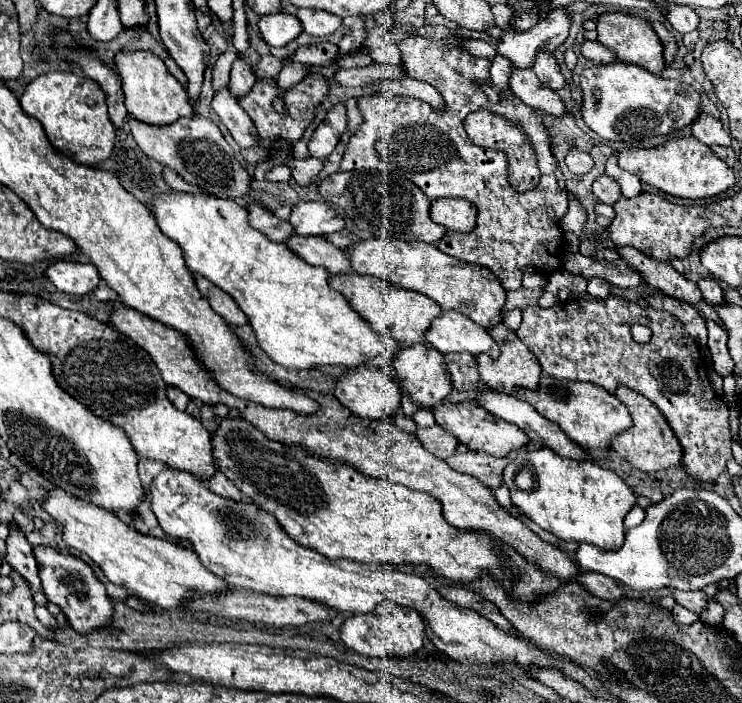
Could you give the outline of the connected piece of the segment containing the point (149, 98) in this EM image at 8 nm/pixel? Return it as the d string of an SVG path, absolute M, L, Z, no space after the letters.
M135 51L135 53L117 53L115 55L115 71L121 75L123 93L125 93L125 107L129 115L137 121L147 125L171 125L181 117L195 117L195 109L189 103L189 95L185 87L167 71L165 63L149 53L149 51Z

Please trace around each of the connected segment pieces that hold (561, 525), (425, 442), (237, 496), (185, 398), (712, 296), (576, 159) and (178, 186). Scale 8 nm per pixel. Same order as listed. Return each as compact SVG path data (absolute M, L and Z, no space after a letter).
M553 449L521 451L503 471L503 481L509 487L511 501L541 529L557 535L563 541L593 543L613 551L623 545L623 517L635 505L635 495L625 481L603 465L583 459L575 461L559 457Z
M439 427L417 429L415 435L417 435L419 443L421 443L429 453L433 453L433 455L437 455L437 457L441 457L441 459L443 459L443 451L445 451L445 449L453 449L449 443L455 441L455 439L453 439L453 437L447 437L447 435L443 437L443 431L441 431Z
M215 473L209 481L207 481L207 487L217 493L217 495L223 495L223 497L229 497L229 499L235 499L235 501L241 501L243 495L241 491L227 479L223 477L223 473Z
M167 387L167 399L179 409L179 411L185 411L187 409L187 405L189 405L189 395L187 393L183 393L183 391L179 391L177 387Z
M701 279L699 281L699 289L701 289L701 293L703 293L703 301L709 305L709 307L717 307L717 305L723 305L725 301L723 301L723 291L721 291L721 287L719 287L719 283L717 281L713 281L713 279Z
M569 149L567 155L565 155L565 163L569 167L569 171L573 175L583 175L583 173L589 173L593 167L595 167L595 161L589 153L581 151L581 149Z
M163 169L163 179L165 179L165 183L171 187L171 189L175 189L175 191L187 191L187 193L199 193L199 189L195 189L195 185L187 185L175 171L171 171L171 169Z

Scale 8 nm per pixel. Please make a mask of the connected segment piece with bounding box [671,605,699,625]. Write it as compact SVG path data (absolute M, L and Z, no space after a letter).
M675 605L675 609L671 609L671 613L673 613L673 617L675 617L675 621L677 623L691 623L691 621L699 621L699 615L697 613L691 613L691 611L687 611L685 607L681 607L681 605Z

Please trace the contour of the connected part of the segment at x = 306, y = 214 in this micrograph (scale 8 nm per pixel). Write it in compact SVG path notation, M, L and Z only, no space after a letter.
M323 201L297 203L293 207L289 223L293 225L295 233L303 237L309 237L309 235L323 237L323 235L331 235L345 229L343 217Z

